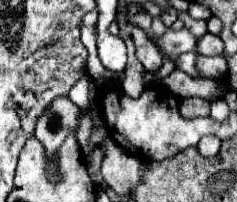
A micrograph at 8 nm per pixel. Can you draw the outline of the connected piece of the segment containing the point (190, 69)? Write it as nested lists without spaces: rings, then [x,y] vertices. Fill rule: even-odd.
[[[186,52],[186,54],[182,54],[182,56],[178,56],[178,60],[176,60],[176,68],[184,70],[184,72],[186,72],[188,76],[192,76],[192,78],[200,78],[200,74],[198,74],[198,70],[196,70],[196,58],[198,58],[196,52]]]

